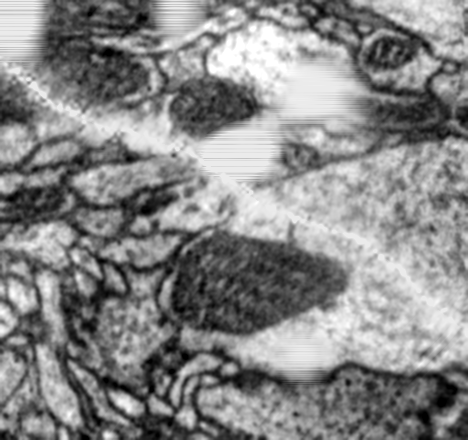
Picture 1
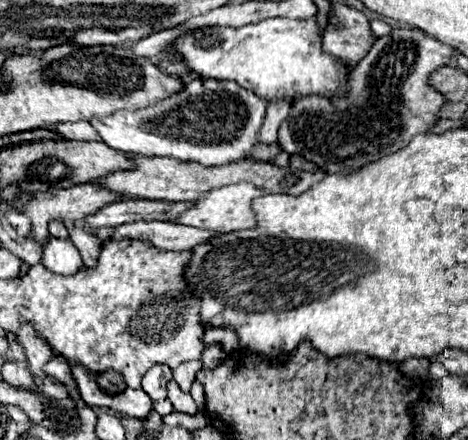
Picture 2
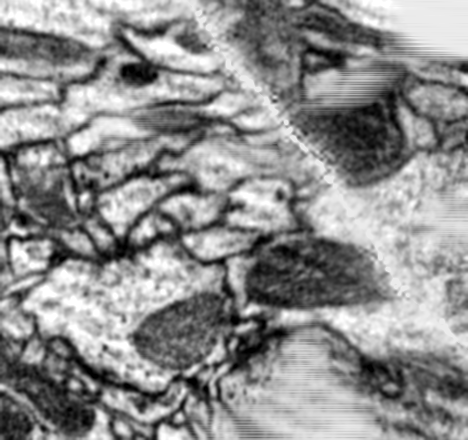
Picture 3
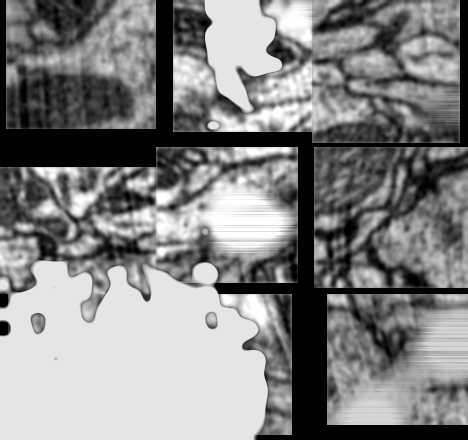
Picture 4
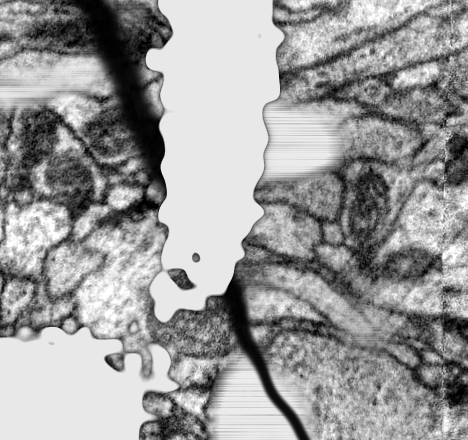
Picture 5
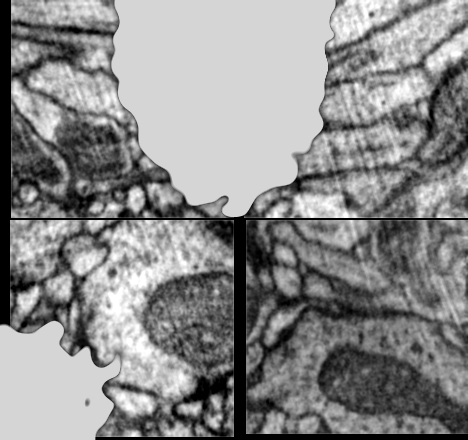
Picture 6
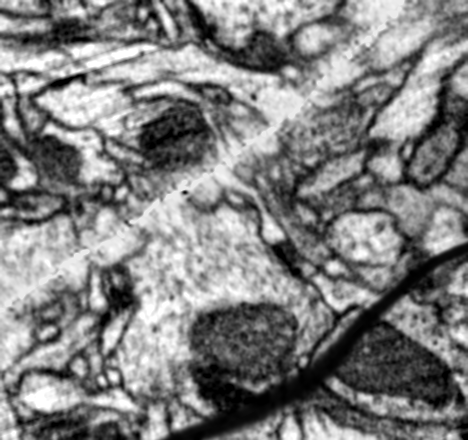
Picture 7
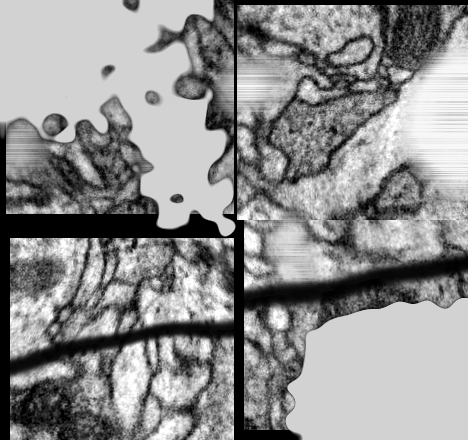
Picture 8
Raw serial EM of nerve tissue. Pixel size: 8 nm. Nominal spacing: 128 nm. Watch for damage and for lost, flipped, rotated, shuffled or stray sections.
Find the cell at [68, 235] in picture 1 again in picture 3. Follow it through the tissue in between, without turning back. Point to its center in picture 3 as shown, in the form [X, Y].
[121, 208]

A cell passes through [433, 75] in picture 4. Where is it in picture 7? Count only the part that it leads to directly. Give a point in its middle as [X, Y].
[371, 237]

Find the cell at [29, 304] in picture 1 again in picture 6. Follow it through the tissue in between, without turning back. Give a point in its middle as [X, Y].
[26, 241]

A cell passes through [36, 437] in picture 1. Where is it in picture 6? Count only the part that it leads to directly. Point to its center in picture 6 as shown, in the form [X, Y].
[60, 290]

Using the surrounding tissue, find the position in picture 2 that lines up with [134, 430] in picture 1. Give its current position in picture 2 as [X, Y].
[129, 412]

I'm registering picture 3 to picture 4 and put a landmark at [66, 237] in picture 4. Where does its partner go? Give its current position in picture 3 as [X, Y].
[84, 226]

